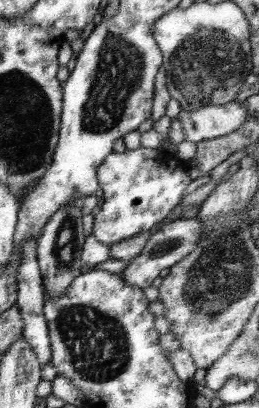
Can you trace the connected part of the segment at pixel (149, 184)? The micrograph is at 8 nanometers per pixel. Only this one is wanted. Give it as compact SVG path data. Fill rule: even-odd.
M142 145L123 153L112 152L98 169L97 178L101 181L103 203L100 213L94 215L92 235L110 247L152 229L167 218L170 209L178 207L182 193L192 181L184 160L176 155L166 157L162 151Z

